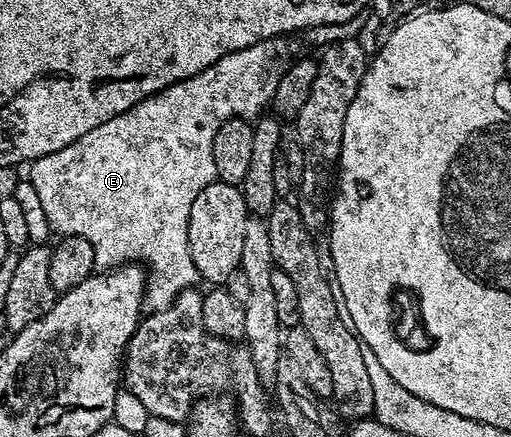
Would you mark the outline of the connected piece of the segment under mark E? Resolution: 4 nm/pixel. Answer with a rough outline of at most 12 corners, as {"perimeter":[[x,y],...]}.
{"perimeter":[[262,39],[29,164],[51,232],[144,307],[200,276],[212,141],[292,62]]}

